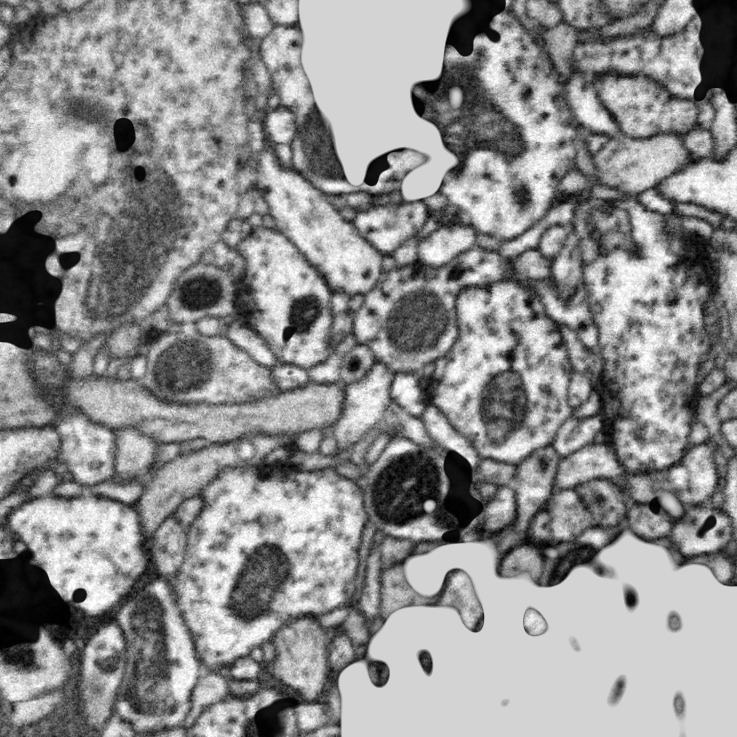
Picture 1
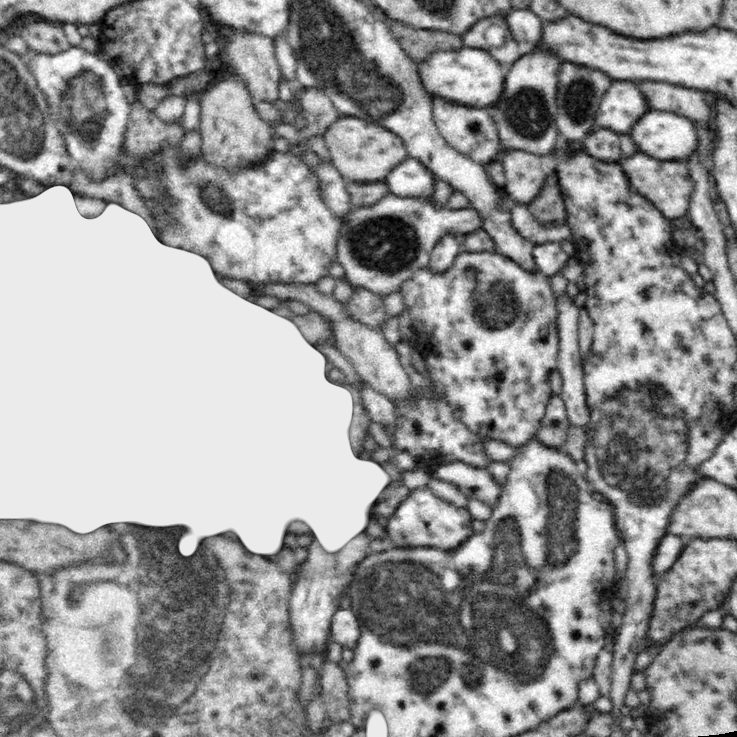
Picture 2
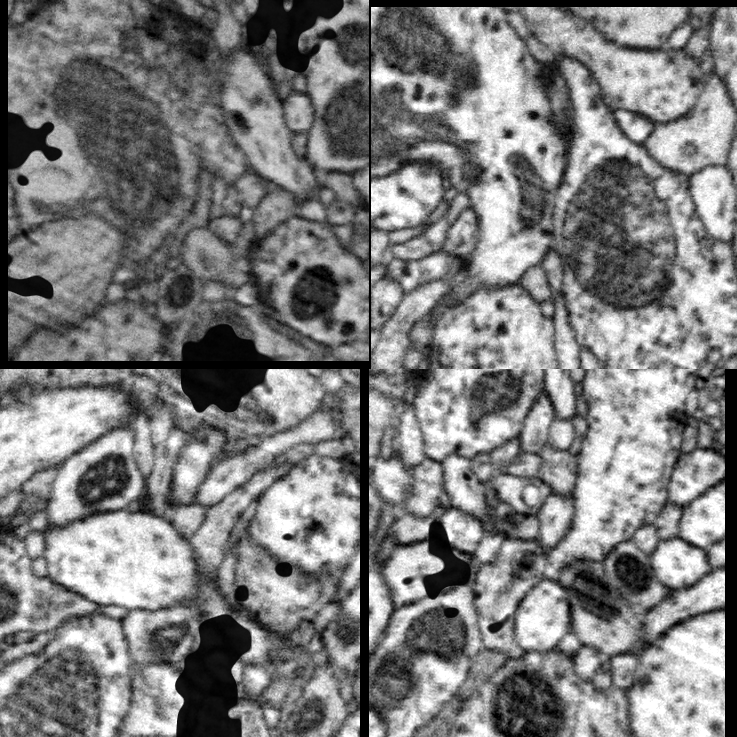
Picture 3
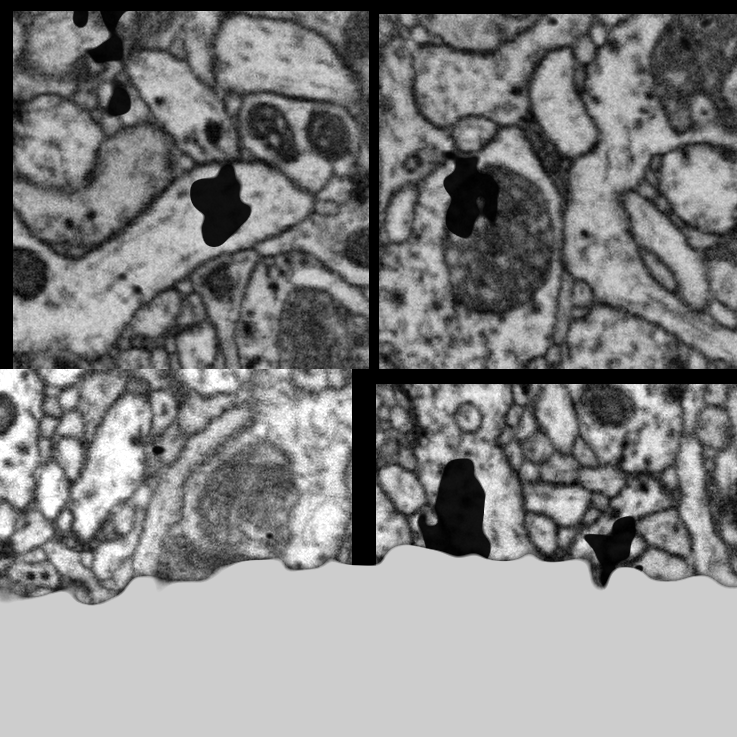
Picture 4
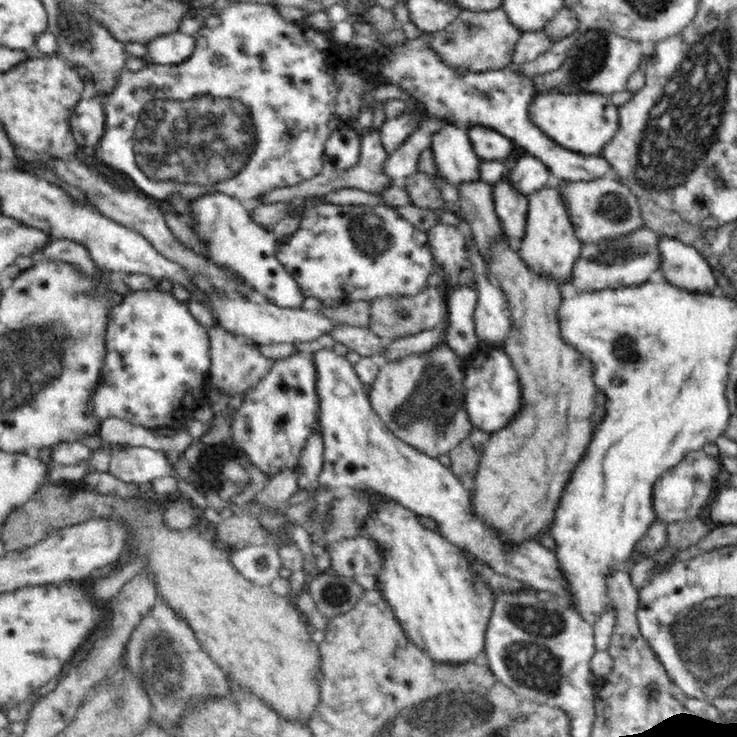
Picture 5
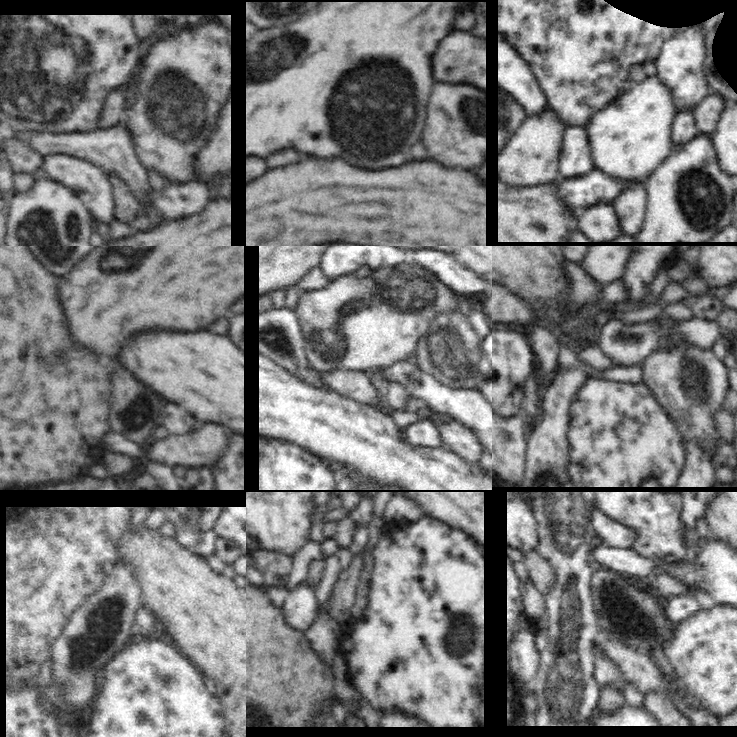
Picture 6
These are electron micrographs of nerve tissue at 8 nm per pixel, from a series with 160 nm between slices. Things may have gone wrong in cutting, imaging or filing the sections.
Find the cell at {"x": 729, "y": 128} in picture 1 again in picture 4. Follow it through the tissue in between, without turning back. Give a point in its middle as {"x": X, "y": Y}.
{"x": 399, "y": 214}

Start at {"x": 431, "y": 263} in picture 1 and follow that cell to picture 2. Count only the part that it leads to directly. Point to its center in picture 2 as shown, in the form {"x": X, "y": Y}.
{"x": 475, "y": 482}

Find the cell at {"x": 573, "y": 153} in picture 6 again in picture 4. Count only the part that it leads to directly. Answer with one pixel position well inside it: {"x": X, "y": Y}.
{"x": 644, "y": 496}

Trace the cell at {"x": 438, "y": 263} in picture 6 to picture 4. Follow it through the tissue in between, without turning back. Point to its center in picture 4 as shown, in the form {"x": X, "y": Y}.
{"x": 606, "y": 480}

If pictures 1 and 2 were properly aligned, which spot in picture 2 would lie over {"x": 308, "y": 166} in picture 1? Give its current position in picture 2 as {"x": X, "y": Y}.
{"x": 357, "y": 580}

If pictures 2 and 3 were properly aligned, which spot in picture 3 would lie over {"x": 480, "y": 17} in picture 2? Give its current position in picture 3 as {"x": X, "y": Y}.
{"x": 548, "y": 683}

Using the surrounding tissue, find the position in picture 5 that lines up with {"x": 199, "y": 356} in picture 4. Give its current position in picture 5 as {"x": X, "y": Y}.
{"x": 734, "y": 513}

